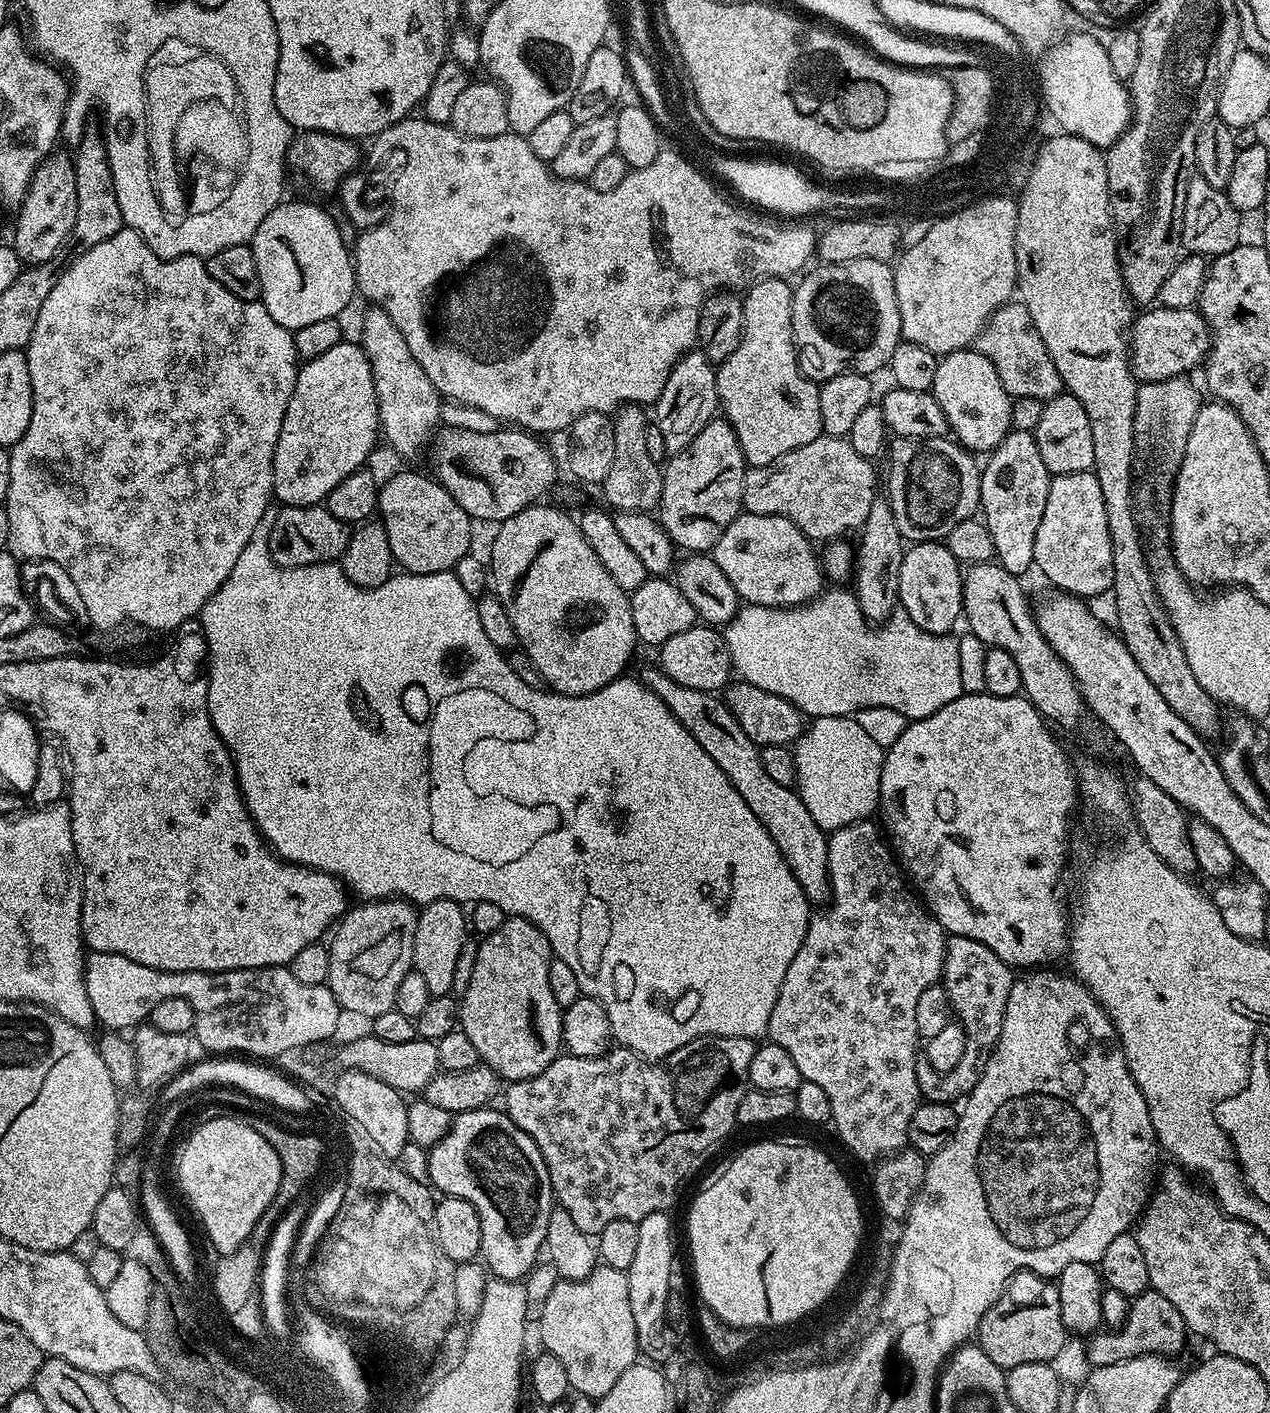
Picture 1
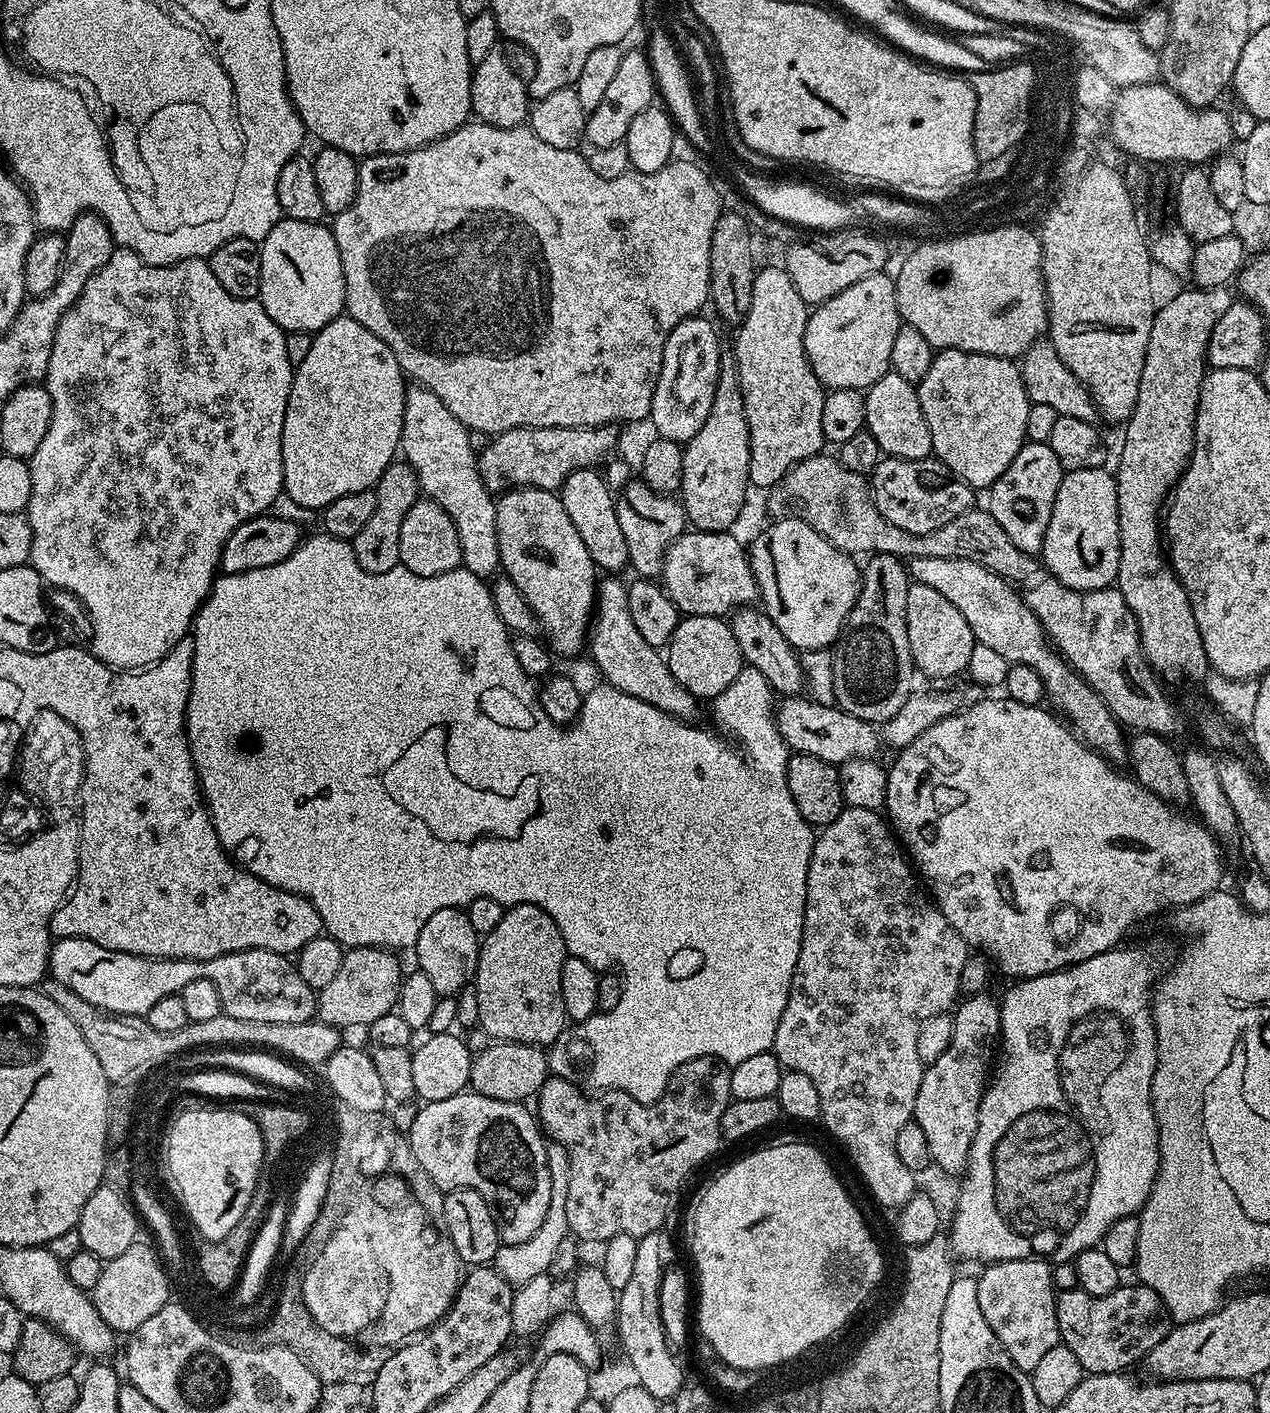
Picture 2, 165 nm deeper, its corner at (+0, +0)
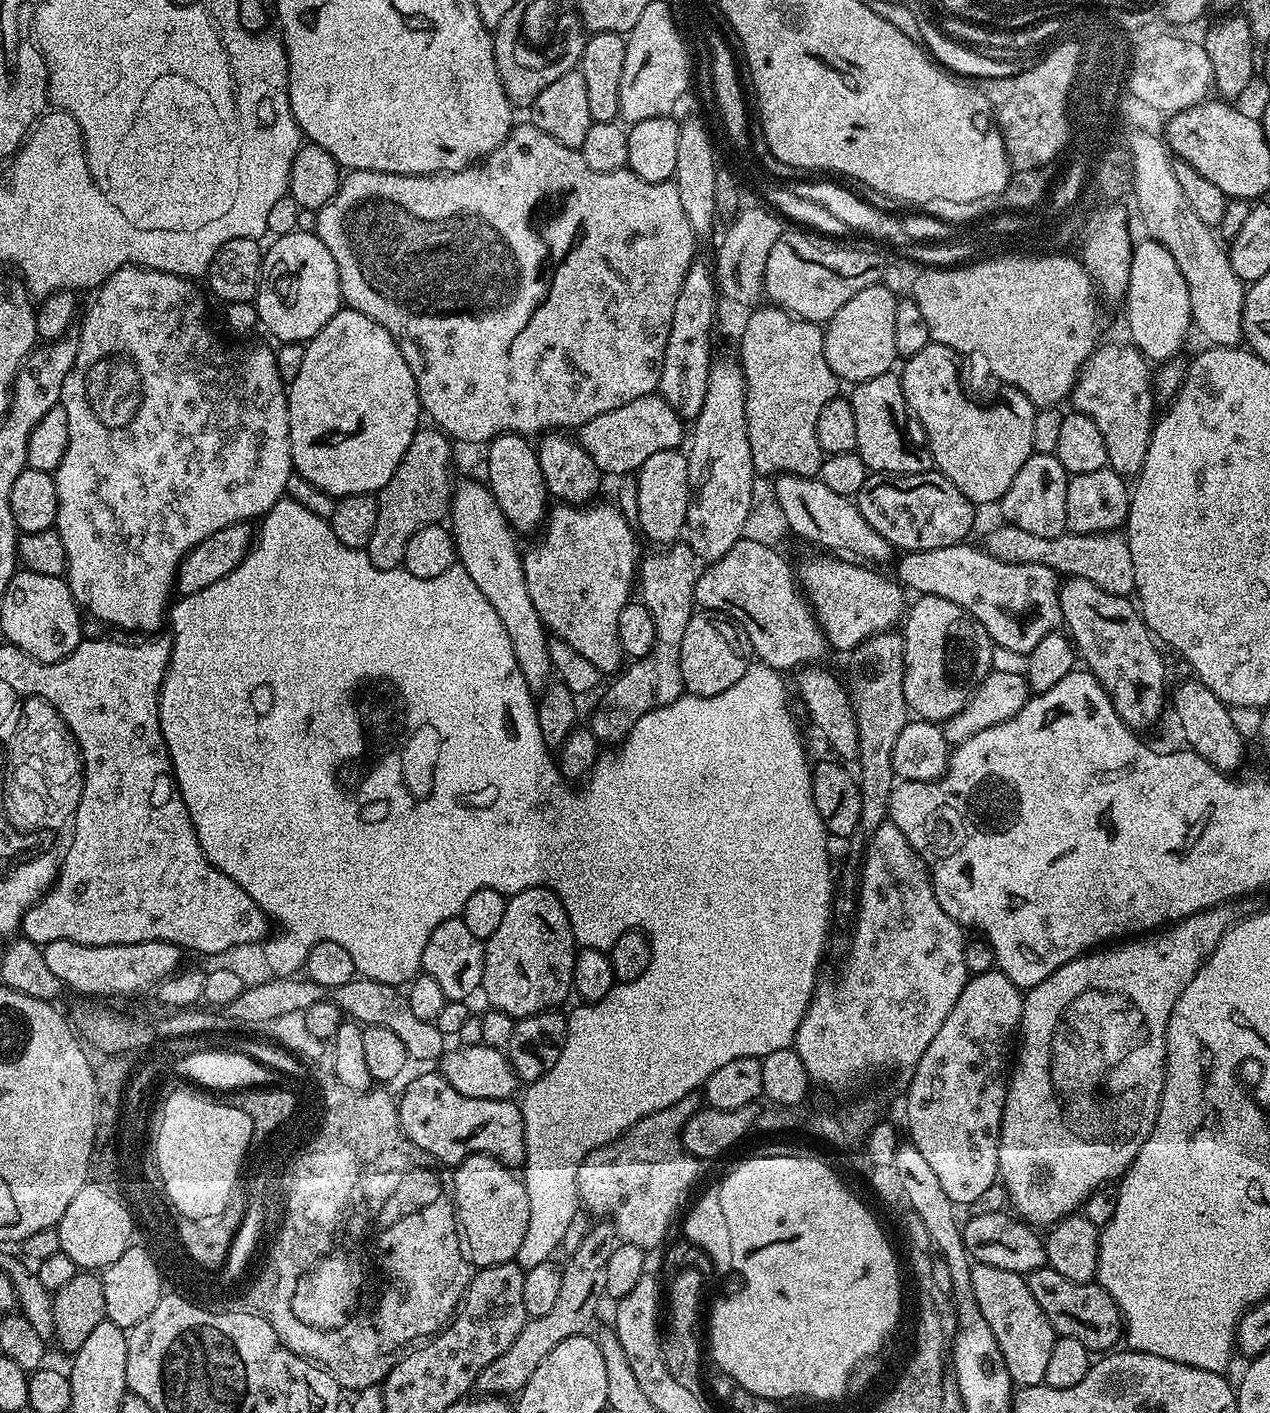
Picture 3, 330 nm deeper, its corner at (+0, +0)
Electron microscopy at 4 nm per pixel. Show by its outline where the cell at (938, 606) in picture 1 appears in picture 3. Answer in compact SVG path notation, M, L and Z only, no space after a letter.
M937 596L915 597L902 620L904 677L902 690L909 709L919 719L945 722L962 711L976 688L992 671L994 647L986 626L962 606Z

